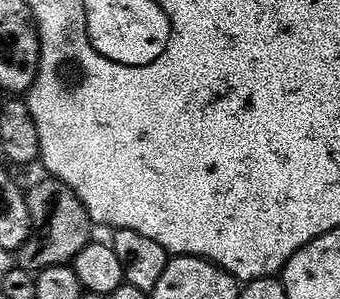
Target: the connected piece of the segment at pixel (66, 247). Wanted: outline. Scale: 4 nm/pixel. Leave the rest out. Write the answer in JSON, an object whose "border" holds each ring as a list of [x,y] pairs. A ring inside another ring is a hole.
{"border":[[[46,179],[26,190],[29,215],[32,216],[32,231],[28,241],[17,252],[18,268],[38,275],[43,269],[70,266],[75,256],[92,240],[93,222],[85,211],[81,199],[60,181]]]}

